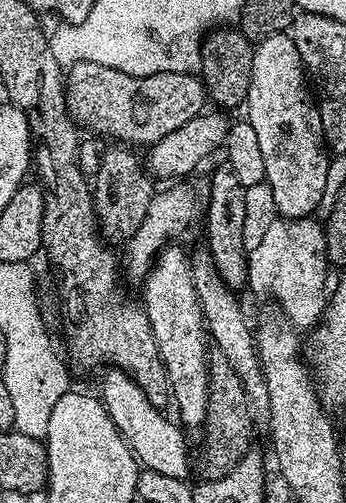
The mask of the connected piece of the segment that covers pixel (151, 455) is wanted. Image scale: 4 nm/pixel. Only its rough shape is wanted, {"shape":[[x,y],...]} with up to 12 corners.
{"shape":[[127,373],[100,398],[136,460],[186,480],[184,430]]}

